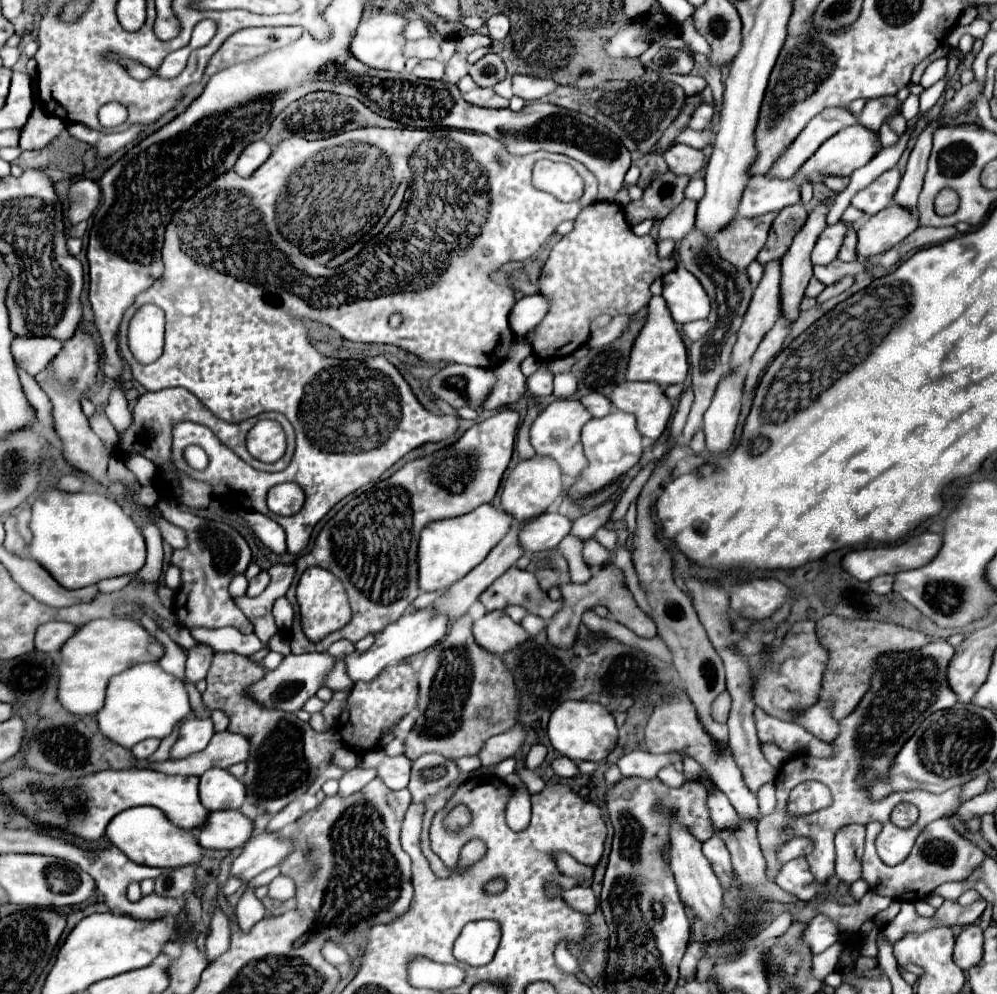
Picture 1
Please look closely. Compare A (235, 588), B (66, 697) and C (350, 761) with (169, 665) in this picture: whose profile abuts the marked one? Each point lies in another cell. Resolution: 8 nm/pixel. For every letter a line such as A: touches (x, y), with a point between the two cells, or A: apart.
A: apart
B: touches (163, 645)
C: apart

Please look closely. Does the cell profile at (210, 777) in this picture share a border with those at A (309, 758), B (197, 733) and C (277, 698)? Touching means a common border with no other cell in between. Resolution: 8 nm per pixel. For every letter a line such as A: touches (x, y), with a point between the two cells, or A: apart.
A: touches (245, 788)
B: apart
C: apart

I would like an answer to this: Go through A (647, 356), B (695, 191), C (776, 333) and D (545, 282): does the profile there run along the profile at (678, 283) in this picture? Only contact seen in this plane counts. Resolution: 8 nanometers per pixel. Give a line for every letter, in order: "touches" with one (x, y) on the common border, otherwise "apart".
A: touches (669, 311)
B: apart
C: apart
D: touches (671, 270)

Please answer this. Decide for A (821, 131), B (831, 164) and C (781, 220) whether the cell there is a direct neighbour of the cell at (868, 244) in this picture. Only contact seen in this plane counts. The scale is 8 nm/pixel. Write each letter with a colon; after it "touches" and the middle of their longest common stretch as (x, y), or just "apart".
A: apart
B: apart
C: apart

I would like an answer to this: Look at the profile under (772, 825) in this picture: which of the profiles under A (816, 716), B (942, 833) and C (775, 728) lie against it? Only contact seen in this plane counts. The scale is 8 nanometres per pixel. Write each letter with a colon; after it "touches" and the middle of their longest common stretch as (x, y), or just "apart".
A: touches (839, 733)
B: touches (911, 848)
C: touches (815, 756)

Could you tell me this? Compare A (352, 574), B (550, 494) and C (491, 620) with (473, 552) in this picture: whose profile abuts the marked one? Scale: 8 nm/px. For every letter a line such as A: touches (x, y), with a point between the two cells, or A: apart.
A: touches (433, 522)
B: touches (507, 513)
C: apart

